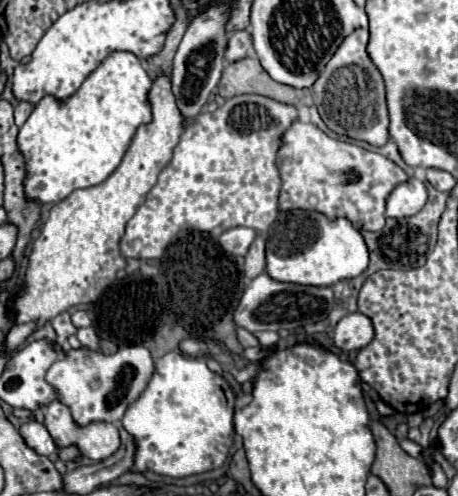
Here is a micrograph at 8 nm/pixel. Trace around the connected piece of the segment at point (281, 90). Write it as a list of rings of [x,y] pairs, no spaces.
[[[249,57],[229,63],[223,69],[223,77],[219,81],[221,97],[231,99],[243,93],[265,95],[265,97],[271,97],[275,101],[289,103],[295,107],[313,105],[309,89],[293,89],[289,85],[279,85],[277,81],[271,81],[271,77],[267,77],[267,71],[259,65],[259,61],[249,59]]]

